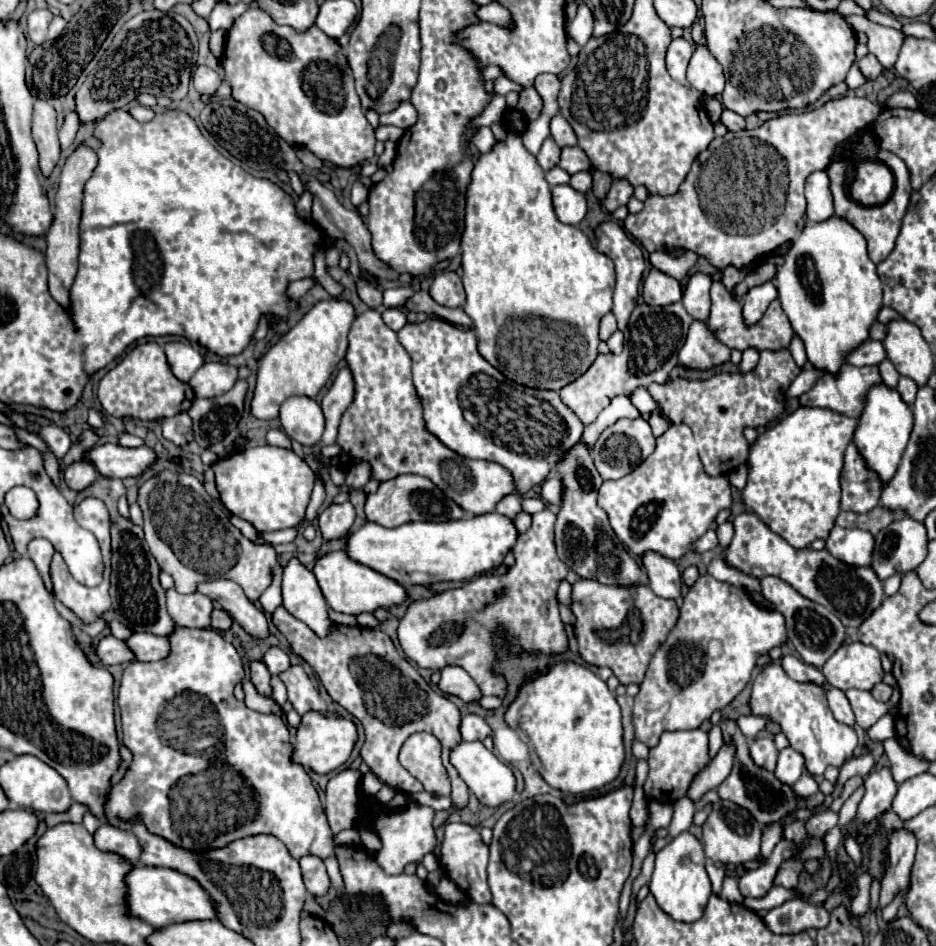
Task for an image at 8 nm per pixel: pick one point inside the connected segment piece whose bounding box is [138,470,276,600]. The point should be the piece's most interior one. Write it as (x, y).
(188, 533)

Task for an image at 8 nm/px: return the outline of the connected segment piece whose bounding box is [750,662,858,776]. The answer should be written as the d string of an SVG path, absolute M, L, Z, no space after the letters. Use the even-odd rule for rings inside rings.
M780 662L768 664L754 680L752 684L752 698L750 698L752 714L768 714L774 722L782 726L782 732L790 740L790 746L804 756L804 766L808 774L812 776L822 776L826 766L836 766L842 768L844 760L852 756L858 736L850 726L844 726L834 720L826 692L822 686L812 684L812 682L796 682L792 680Z

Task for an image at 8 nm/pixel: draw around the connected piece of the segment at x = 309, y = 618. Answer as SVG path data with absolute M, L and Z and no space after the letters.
M296 558L284 568L282 600L282 606L294 618L302 620L316 636L324 638L330 632L332 620L328 618L328 604L324 602L316 576Z

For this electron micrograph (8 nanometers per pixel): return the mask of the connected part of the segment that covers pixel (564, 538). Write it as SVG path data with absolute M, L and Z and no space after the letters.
M584 444L574 446L568 452L568 458L556 466L564 480L564 500L556 520L556 550L560 560L574 570L580 578L590 578L600 584L610 586L642 586L648 584L646 572L638 566L638 562L626 552L622 542L616 538L610 528L608 516L598 506L598 488L602 486L602 478L592 462L590 450Z

